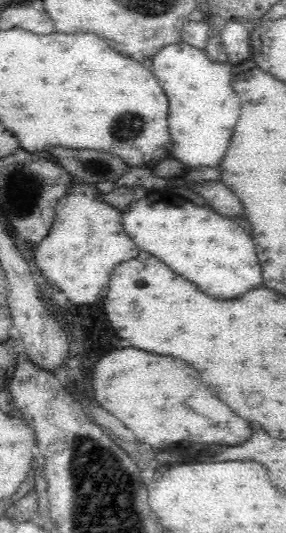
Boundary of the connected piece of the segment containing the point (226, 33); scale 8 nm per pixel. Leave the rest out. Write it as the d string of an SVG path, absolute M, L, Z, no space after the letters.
M232 19L226 23L222 28L221 41L228 55L227 62L232 66L251 58L250 32L243 20Z

